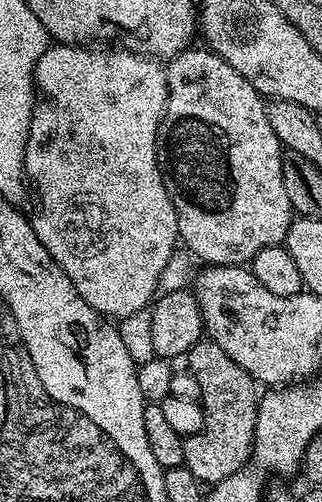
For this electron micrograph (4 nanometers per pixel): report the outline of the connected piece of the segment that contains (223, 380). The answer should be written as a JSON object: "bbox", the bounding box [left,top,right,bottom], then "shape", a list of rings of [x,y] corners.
{"bbox":[182,340,259,484],"shape":[[[203,340],[198,342],[184,362],[194,373],[198,385],[203,412],[203,428],[198,434],[184,441],[184,460],[182,465],[203,484],[213,484],[232,476],[250,457],[254,440],[254,421],[258,415],[259,395],[254,394],[256,383],[220,344]]]}

